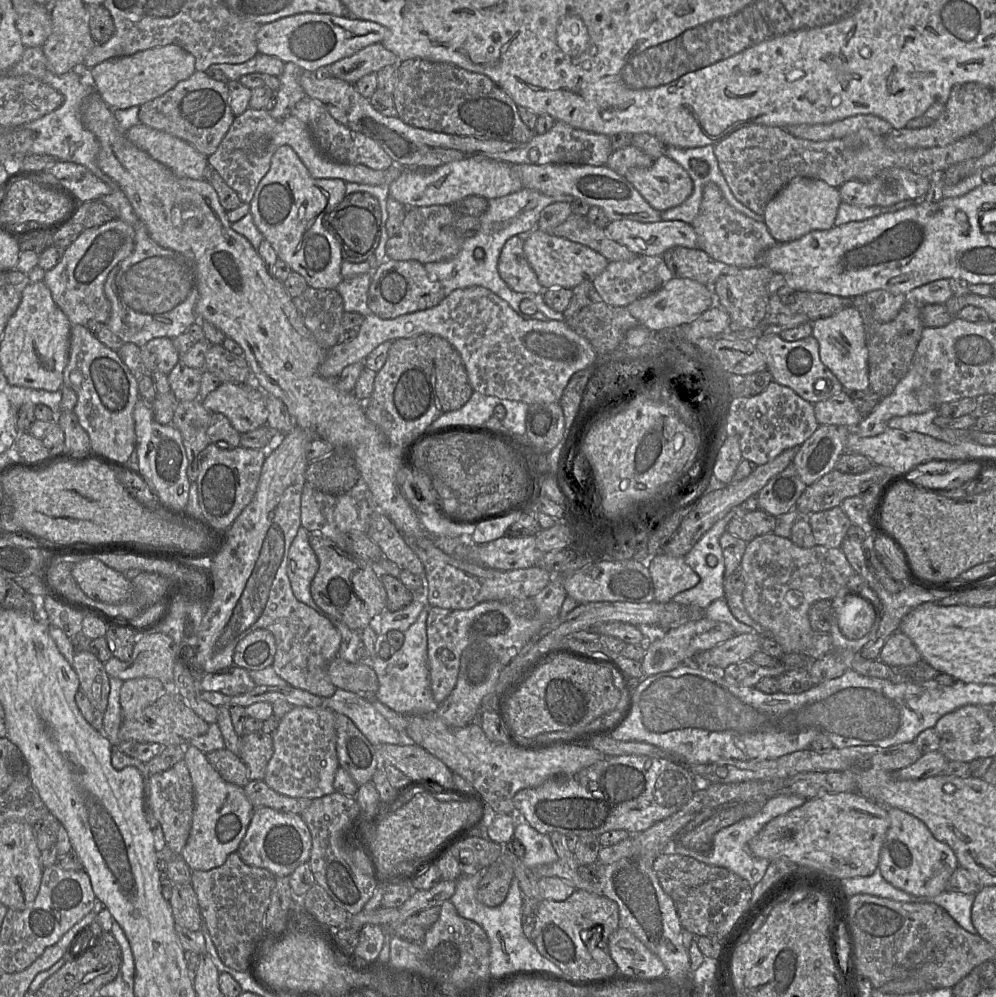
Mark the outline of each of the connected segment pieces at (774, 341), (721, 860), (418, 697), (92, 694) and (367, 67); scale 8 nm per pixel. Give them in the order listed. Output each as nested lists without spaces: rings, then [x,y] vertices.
[[[768,334],[761,336],[754,343],[764,356],[767,370],[771,373],[773,381],[789,387],[804,400],[815,404],[844,390],[838,378],[821,362],[818,341],[812,335],[788,342],[777,334]]]
[[[777,795],[768,799],[764,807],[755,815],[746,817],[719,830],[714,835],[712,848],[708,852],[690,850],[679,844],[675,844],[675,841],[669,848],[674,849],[674,853],[692,857],[702,863],[726,868],[747,880],[753,888],[763,878],[770,860],[754,856],[749,848],[749,841],[755,837],[768,822],[802,806],[806,802],[806,798],[798,795]]]
[[[426,604],[417,620],[403,633],[404,643],[388,659],[370,658],[369,665],[377,674],[379,688],[374,696],[392,710],[403,715],[436,714],[439,703],[434,700],[429,677],[427,651],[427,617],[430,609]]]
[[[81,651],[75,653],[72,667],[79,679],[79,690],[83,691],[94,708],[104,713],[110,691],[110,679],[104,663],[91,651]]]
[[[382,43],[369,45],[355,54],[345,57],[326,67],[324,76],[330,76],[344,80],[355,85],[363,76],[377,73],[386,66],[396,66],[398,57]]]

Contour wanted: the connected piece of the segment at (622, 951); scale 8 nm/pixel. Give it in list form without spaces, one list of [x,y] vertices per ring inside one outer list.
[[[619,927],[608,939],[611,958],[618,967],[618,976],[656,979],[666,973],[663,962],[628,930]]]

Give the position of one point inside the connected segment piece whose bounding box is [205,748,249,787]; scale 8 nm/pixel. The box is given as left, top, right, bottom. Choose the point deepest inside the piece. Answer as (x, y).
(231, 768)

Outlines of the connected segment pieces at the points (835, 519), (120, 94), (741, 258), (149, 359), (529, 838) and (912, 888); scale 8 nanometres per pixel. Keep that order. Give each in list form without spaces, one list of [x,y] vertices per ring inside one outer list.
[[[840,506],[810,514],[808,522],[816,544],[828,548],[840,548],[852,525]]]
[[[169,44],[105,60],[90,69],[95,89],[113,110],[126,109],[162,96],[195,72],[195,58],[178,45]]]
[[[707,183],[702,192],[699,212],[691,226],[697,235],[699,249],[714,260],[732,267],[754,267],[761,264],[762,255],[777,242],[763,221],[756,221],[734,209],[715,183]]]
[[[167,337],[154,338],[140,347],[140,358],[147,373],[161,372],[168,375],[179,362],[179,353],[172,339]]]
[[[529,823],[517,824],[514,838],[518,839],[525,848],[522,861],[528,868],[551,864],[559,860],[550,836],[538,832]]]
[[[888,808],[890,826],[880,851],[879,870],[883,878],[894,887],[914,896],[933,897],[946,890],[946,885],[959,867],[954,851],[938,841],[928,827],[915,816],[897,808]]]

